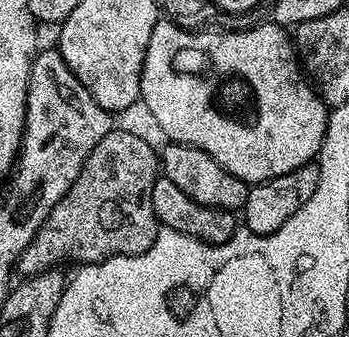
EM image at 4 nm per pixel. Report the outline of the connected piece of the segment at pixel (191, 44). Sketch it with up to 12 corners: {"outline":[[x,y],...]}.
{"outline":[[157,20],[142,105],[249,183],[309,164],[329,106],[289,30]]}

